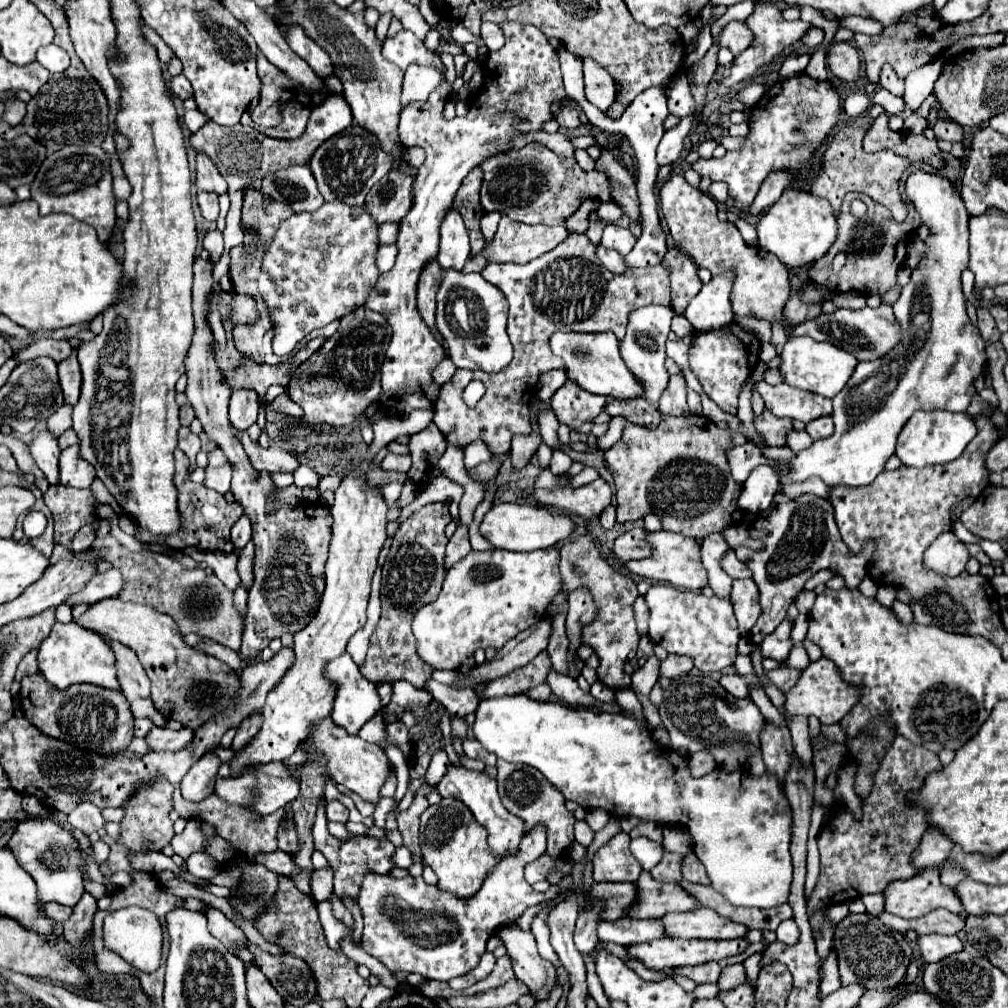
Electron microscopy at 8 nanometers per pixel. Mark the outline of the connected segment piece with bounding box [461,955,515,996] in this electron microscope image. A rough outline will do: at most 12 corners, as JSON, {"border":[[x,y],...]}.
{"border":[[509,955],[497,959],[489,977],[461,993],[467,996],[505,985],[513,979]]}

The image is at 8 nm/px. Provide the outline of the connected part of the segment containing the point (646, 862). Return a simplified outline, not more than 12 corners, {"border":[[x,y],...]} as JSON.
{"border":[[631,840],[631,853],[645,871],[661,861],[661,843]]}

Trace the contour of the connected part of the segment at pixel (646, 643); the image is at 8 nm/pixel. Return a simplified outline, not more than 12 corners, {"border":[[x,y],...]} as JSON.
{"border":[[641,635],[645,663],[631,679],[637,695],[649,695],[659,679],[659,659],[649,635]]}

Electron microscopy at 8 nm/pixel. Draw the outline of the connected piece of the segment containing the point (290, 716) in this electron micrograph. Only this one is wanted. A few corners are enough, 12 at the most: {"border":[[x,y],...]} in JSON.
{"border":[[357,467],[335,491],[325,593],[231,773],[285,759],[329,717],[323,667],[367,619],[387,503]]}

